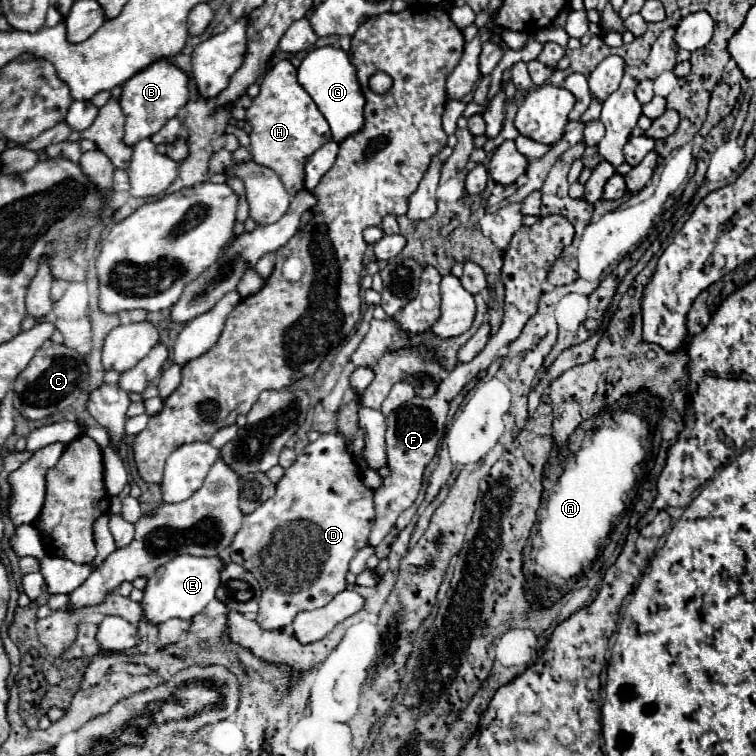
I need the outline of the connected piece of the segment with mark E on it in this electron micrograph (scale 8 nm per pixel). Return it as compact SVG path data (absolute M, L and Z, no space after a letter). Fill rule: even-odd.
M176 556L172 562L160 566L152 578L148 578L148 584L144 588L144 598L140 602L144 618L150 624L160 626L162 622L170 618L192 618L198 614L208 602L214 600L214 592L220 584L220 572L224 564L220 558L196 558L196 556Z

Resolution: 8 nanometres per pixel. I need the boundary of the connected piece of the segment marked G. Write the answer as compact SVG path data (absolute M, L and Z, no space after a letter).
M332 46L310 50L298 68L298 84L312 96L318 110L330 124L334 142L342 142L346 136L362 128L364 96L360 92L360 86L356 80L356 68L350 62L348 52L344 52L342 48L332 48Z

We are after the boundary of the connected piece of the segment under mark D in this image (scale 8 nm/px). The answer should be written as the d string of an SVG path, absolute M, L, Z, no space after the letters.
M322 434L298 454L298 460L276 484L276 494L252 514L244 516L244 524L230 546L230 558L234 564L244 566L256 576L256 580L260 580L262 596L258 602L256 622L264 630L282 630L292 624L298 612L320 608L338 592L346 590L344 576L348 572L348 564L356 552L366 546L374 524L372 498L372 490L364 486L362 474L356 468L346 442L340 436Z

